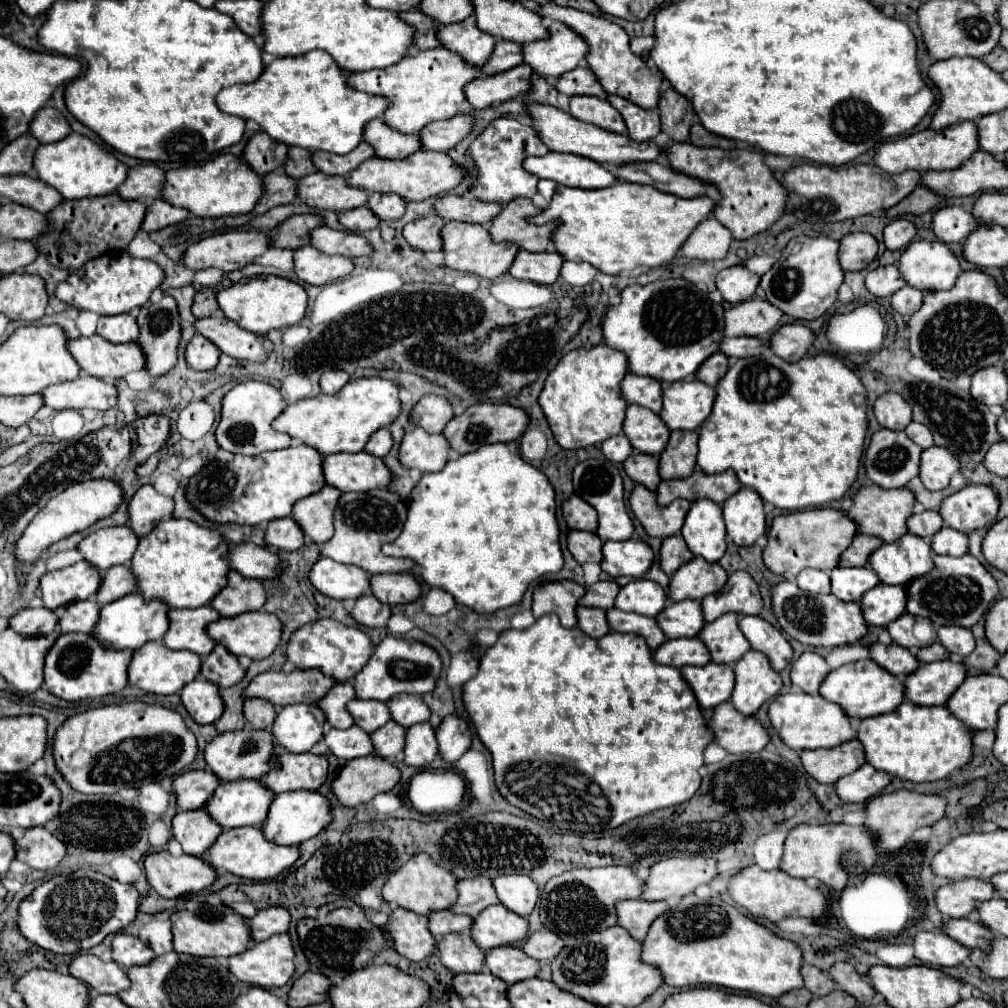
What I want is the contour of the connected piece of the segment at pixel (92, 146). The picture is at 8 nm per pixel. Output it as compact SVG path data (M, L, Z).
M71 132L67 138L59 142L39 146L37 154L33 156L33 170L41 182L55 188L65 200L111 194L127 178L127 166L123 162L119 162L115 156L105 152L89 138L75 132Z

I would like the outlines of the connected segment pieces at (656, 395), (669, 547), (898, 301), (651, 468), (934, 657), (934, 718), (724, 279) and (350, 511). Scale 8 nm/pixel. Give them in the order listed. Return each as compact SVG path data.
M627 374L621 384L621 394L627 400L627 404L641 404L653 412L661 410L661 390L661 382L639 374Z
M675 534L675 536L669 536L669 538L663 540L663 546L661 546L661 568L669 576L677 568L681 568L685 562L689 562L691 558L693 558L693 554L687 550L685 540L681 538L681 534Z
M905 286L891 296L893 310L907 316L907 318L913 316L921 308L921 302L923 302L923 290L917 290L911 286Z
M633 452L625 462L625 472L629 474L629 478L637 484L649 486L649 490L657 490L661 476L659 476L659 456L651 456L651 454L641 454L641 452Z
M939 642L931 644L931 646L923 646L919 648L917 652L917 660L921 664L927 664L927 662L937 662L937 660L947 660L949 658L949 650L945 650L945 646L941 646Z
M903 700L903 704L889 714L863 718L857 738L865 746L865 760L873 768L911 782L947 778L973 758L973 730L961 724L947 706L917 706Z
M737 264L719 272L717 288L723 294L723 300L737 304L737 302L749 300L755 294L759 280L761 276L749 272L743 264Z
M383 488L371 492L345 492L335 508L335 534L329 542L321 544L321 554L343 564L353 564L373 574L385 572L409 572L413 568L411 558L389 558L381 552L381 546L393 542L405 524L407 504L405 500Z

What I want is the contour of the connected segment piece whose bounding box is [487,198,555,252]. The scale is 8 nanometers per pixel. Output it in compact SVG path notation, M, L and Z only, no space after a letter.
M513 198L501 212L491 220L489 234L493 242L513 242L523 250L543 252L551 242L551 230L555 226L535 226L527 222L529 216L539 214L541 210L533 206L529 198Z

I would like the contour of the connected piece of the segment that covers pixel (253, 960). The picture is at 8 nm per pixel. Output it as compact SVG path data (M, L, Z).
M277 934L269 940L253 944L243 954L227 958L229 972L251 986L279 988L293 976L293 946L289 934Z

